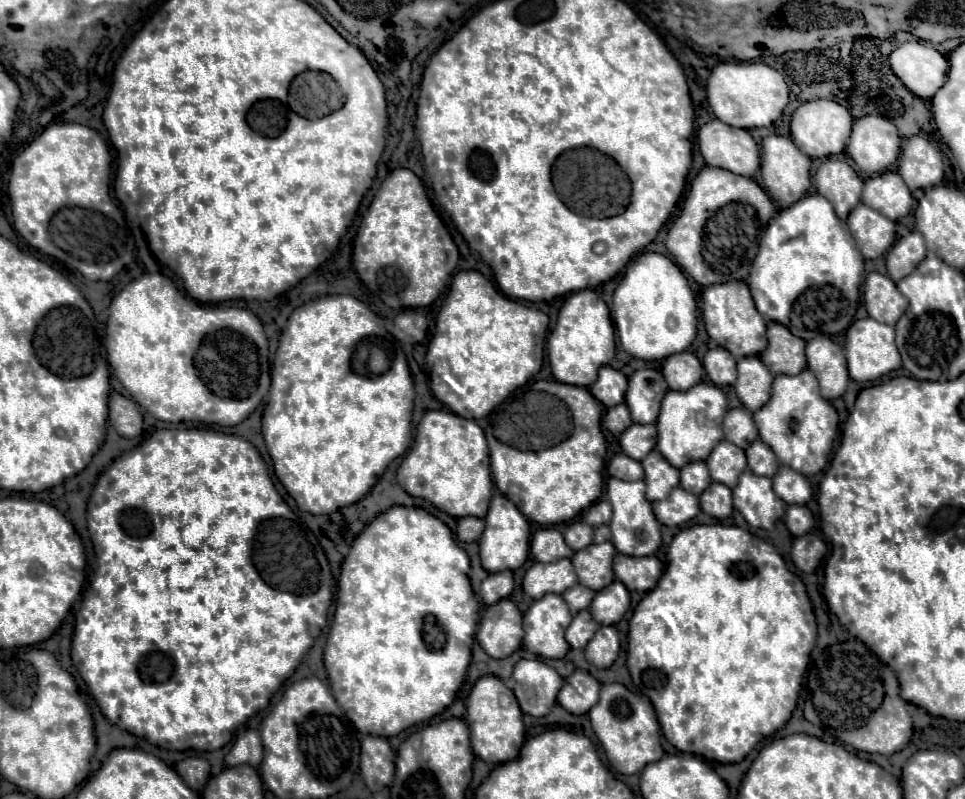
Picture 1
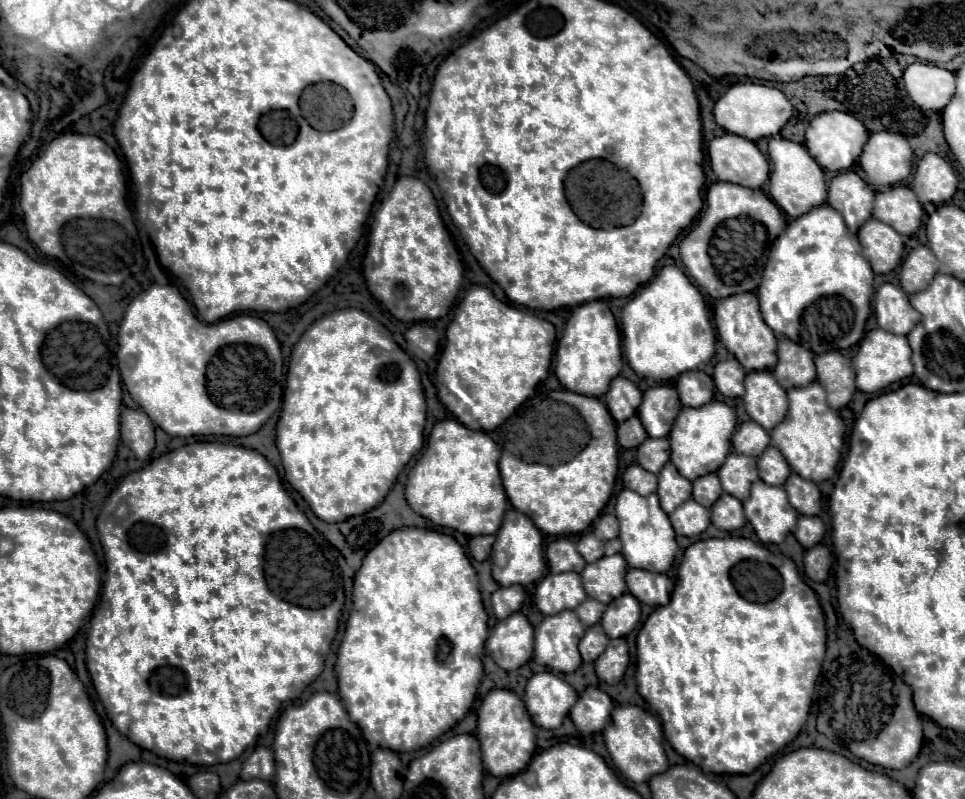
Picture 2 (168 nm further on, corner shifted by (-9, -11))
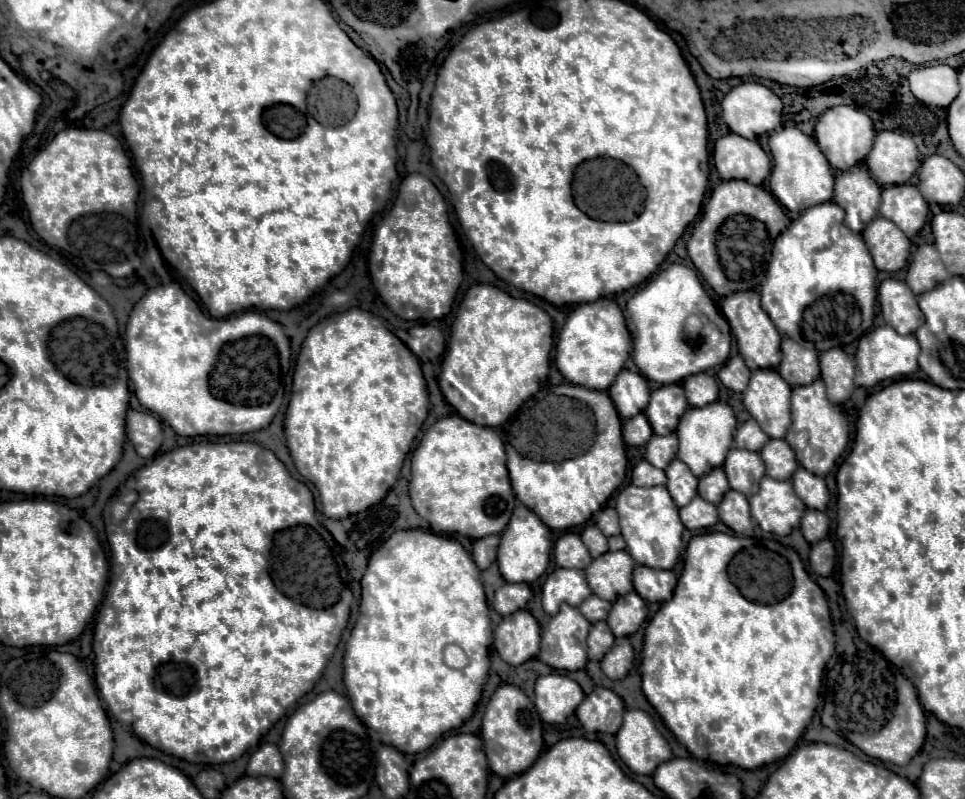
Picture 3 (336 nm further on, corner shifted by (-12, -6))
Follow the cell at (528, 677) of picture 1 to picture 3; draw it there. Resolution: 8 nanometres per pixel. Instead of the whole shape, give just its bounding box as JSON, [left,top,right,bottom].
[535,673,585,725]

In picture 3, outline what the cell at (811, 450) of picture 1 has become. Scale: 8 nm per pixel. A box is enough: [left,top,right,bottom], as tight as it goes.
[785,379,849,477]

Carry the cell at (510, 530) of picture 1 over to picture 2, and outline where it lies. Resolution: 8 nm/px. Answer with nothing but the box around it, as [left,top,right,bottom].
[490,508,546,586]

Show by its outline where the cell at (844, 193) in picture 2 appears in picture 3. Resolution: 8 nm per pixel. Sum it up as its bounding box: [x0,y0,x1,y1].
[833,167,881,233]

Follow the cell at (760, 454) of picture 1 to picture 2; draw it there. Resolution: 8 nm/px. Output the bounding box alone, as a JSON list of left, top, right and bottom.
[758,446,790,486]

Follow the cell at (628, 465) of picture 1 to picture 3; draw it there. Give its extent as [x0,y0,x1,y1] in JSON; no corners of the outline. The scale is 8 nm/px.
[633,461,667,487]

